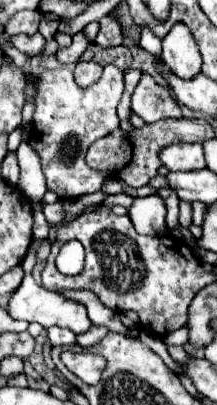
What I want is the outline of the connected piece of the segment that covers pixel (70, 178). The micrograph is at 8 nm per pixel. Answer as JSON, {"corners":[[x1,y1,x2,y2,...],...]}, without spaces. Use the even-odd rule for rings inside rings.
{"corners":[[106,64,100,80,86,90,76,88,70,68,56,68,40,74,36,110,32,120,34,128,30,134,32,140,28,142,42,158,42,170,48,182,48,190,58,192,60,198,82,196,82,194,74,194,80,190,86,194,98,192,102,182,106,180,104,172,96,172,94,168,88,168,88,164,84,162,84,154,94,140,104,138,120,128,116,106,124,90,122,74,124,72,118,66]]}

